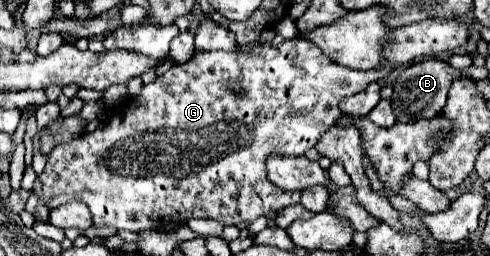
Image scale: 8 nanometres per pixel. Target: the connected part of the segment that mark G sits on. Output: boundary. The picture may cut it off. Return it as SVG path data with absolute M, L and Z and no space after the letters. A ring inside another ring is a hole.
M426 19L420 23L412 23L400 29L392 29L388 33L388 41L384 45L384 57L386 57L386 65L382 65L380 69L370 69L370 71L354 71L354 69L344 69L342 65L332 63L314 43L310 41L302 41L302 39L290 39L284 41L278 49L272 47L270 43L254 43L246 49L236 49L236 51L208 51L208 53L198 53L196 57L192 57L188 63L184 65L174 65L170 67L162 77L158 77L156 81L152 81L150 85L142 87L142 93L122 111L112 113L110 121L102 127L96 129L94 133L86 133L84 137L66 143L66 145L58 145L52 149L52 153L48 155L46 161L46 169L40 175L42 187L44 187L44 203L48 209L56 209L68 201L82 201L88 205L92 217L94 217L94 227L114 227L114 229L126 229L126 231L144 231L144 229L162 229L168 223L186 223L188 219L214 219L220 221L222 225L238 225L242 221L252 223L254 219L268 215L270 211L280 211L288 205L300 203L300 191L284 191L280 187L276 187L274 183L268 181L266 177L266 157L270 153L284 153L284 155L304 155L304 151L308 151L310 147L316 145L316 141L320 141L320 133L324 133L324 129L328 129L328 125L334 125L336 119L340 117L340 109L338 103L344 97L356 95L360 91L364 91L370 83L374 81L382 81L384 77L388 77L390 71L420 59L420 57L428 57L428 55L436 55L436 53L446 53L446 51L454 51L462 45L468 43L470 37L470 27L458 19ZM232 85L240 85L242 87L242 97L238 97L232 91Z

